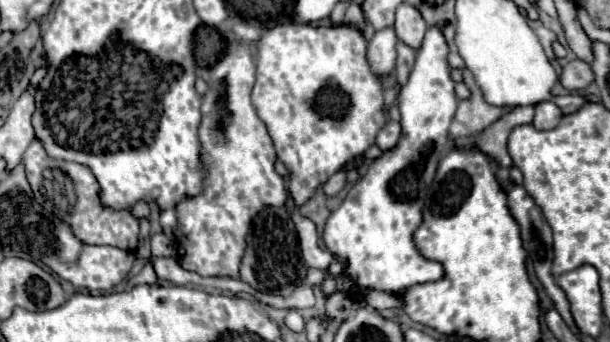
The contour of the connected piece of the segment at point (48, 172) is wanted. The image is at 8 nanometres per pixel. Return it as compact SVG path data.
M34 140L24 154L24 170L34 192L34 198L40 206L44 206L54 216L62 218L80 242L96 244L96 246L116 246L122 250L134 250L138 246L138 220L130 214L130 210L112 210L100 204L100 188L90 172L90 168L74 162L52 160L40 140Z

